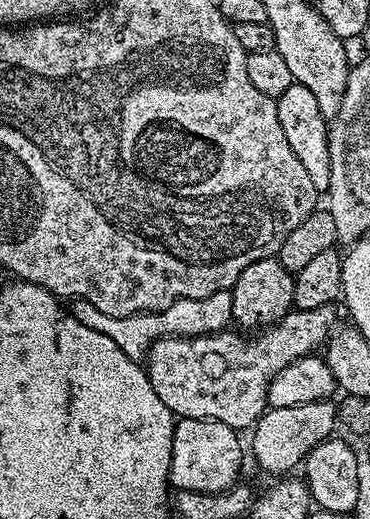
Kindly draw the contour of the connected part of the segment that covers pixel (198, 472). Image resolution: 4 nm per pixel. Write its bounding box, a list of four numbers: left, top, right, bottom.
[170,418,242,494]

